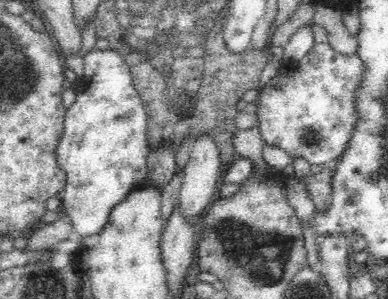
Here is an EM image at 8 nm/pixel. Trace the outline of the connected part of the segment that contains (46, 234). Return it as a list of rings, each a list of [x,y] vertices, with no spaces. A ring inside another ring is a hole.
[[[61,213],[61,218],[50,224],[40,226],[27,240],[26,250],[51,249],[58,242],[75,236],[73,225],[67,216]]]

